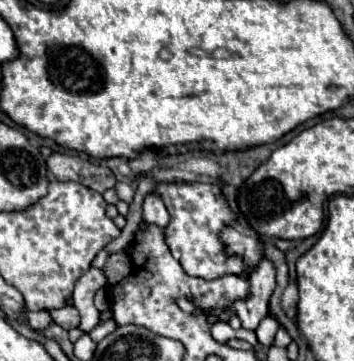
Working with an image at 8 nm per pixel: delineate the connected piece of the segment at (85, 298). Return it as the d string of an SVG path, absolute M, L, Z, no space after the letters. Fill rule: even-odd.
M90 267L76 283L72 299L74 299L74 307L80 311L80 317L82 317L80 329L84 333L90 333L96 327L96 319L100 319L100 313L94 307L92 299L94 299L94 293L106 283L108 283L108 277L104 275L104 269L98 269L98 267Z

